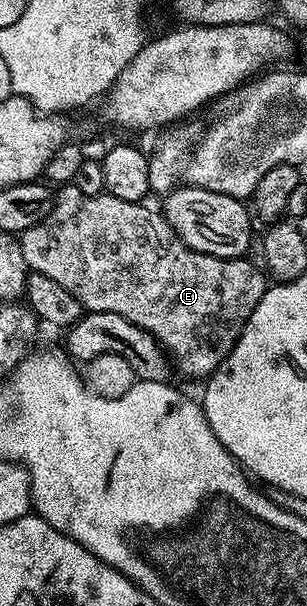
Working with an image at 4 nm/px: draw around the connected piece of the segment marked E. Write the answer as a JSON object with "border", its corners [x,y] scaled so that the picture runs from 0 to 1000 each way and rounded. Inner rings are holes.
{"border":[[[208,305],[192,310],[182,322],[182,335],[169,342],[163,351],[137,365],[124,365],[124,371],[111,371],[98,378],[85,378],[62,389],[68,401],[72,421],[91,421],[81,437],[94,449],[121,447],[150,457],[163,457],[163,464],[189,464],[189,470],[202,470],[202,477],[215,477],[261,498],[264,508],[277,515],[342,513],[345,517],[384,517],[384,523],[410,523],[410,530],[423,530],[436,536],[450,536],[463,545],[485,546],[502,554],[508,564],[534,574],[550,594],[599,619],[616,619],[625,625],[661,627],[691,617],[713,606],[717,597],[762,576],[762,569],[775,563],[775,556],[788,550],[788,543],[801,536],[801,530],[814,523],[814,517],[827,510],[827,503],[840,503],[840,497],[860,488],[866,479],[866,454],[844,439],[831,441],[818,434],[824,429],[808,424],[775,427],[713,427],[694,421],[674,421],[655,414],[629,414],[609,408],[573,388],[573,380],[547,370],[547,363],[534,360],[518,347],[492,348],[489,343],[469,342],[466,333],[427,335],[423,332],[397,332],[384,325],[349,318],[313,318],[326,322],[283,322],[261,310],[261,305]]]}

